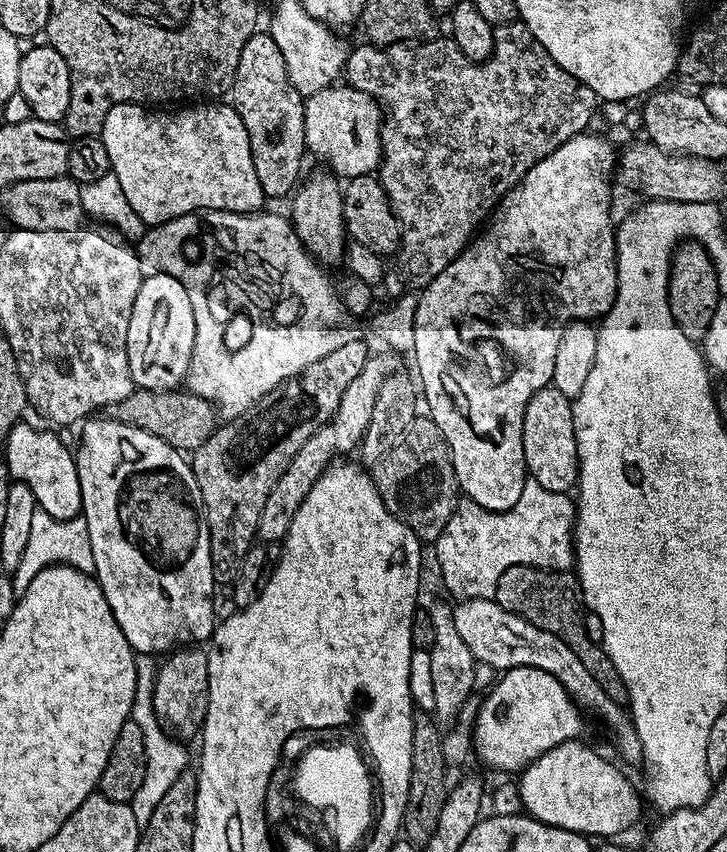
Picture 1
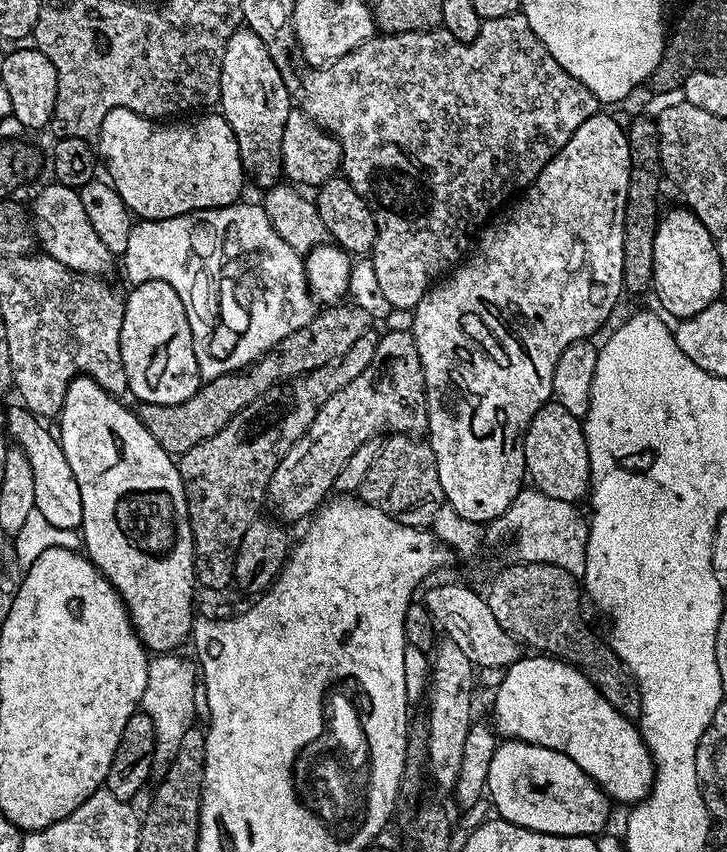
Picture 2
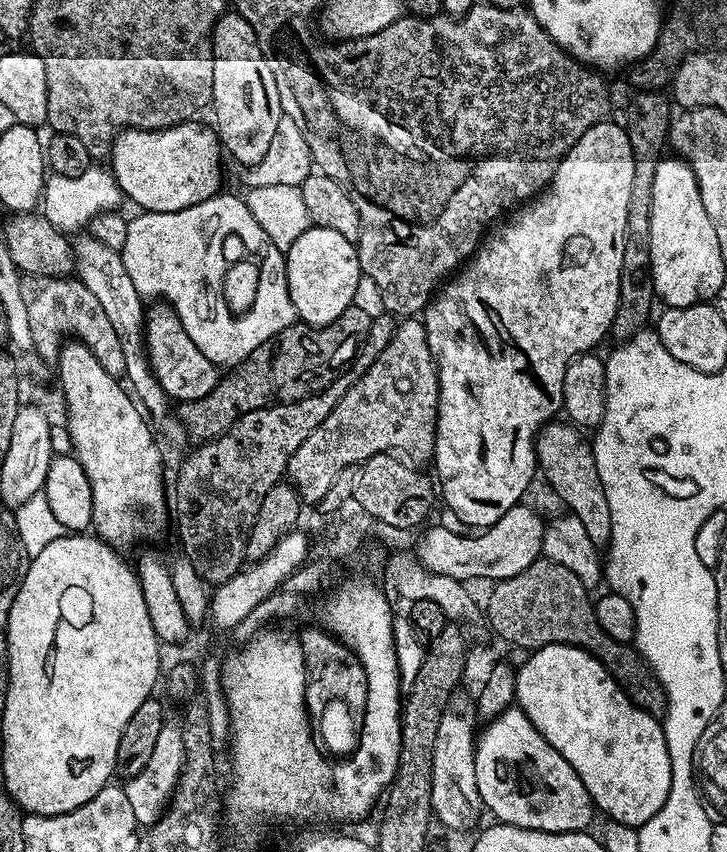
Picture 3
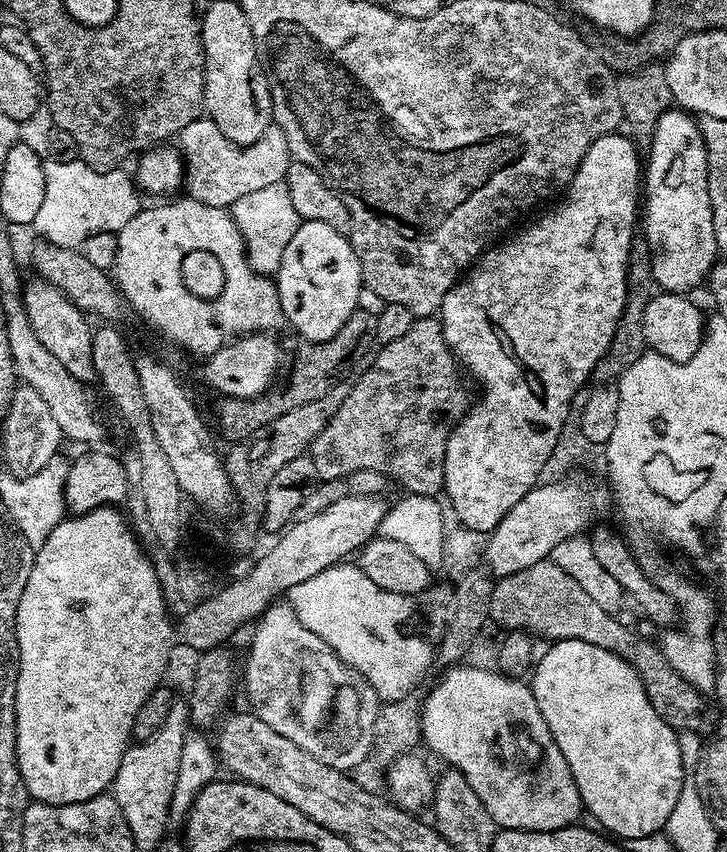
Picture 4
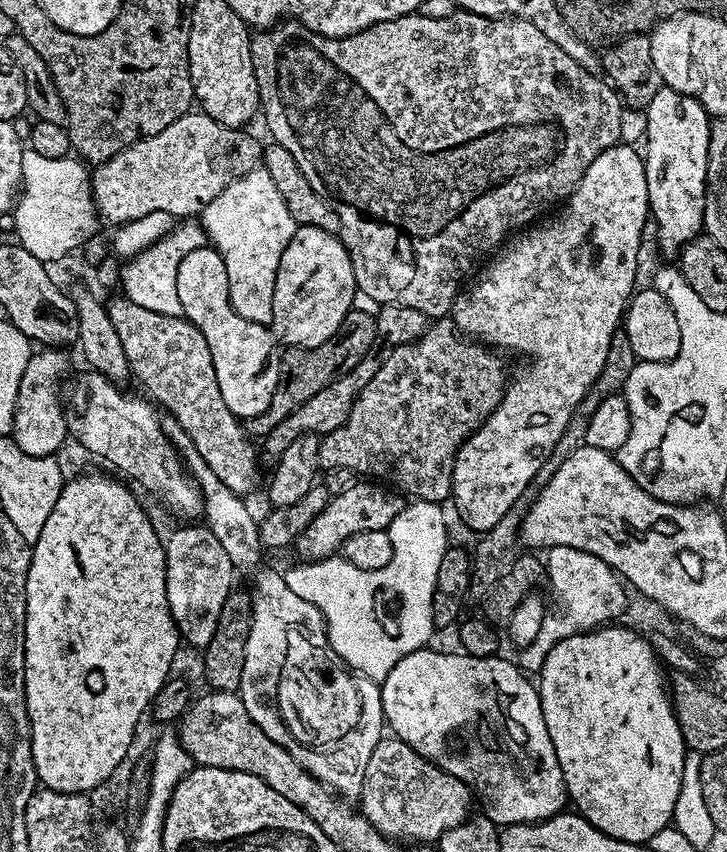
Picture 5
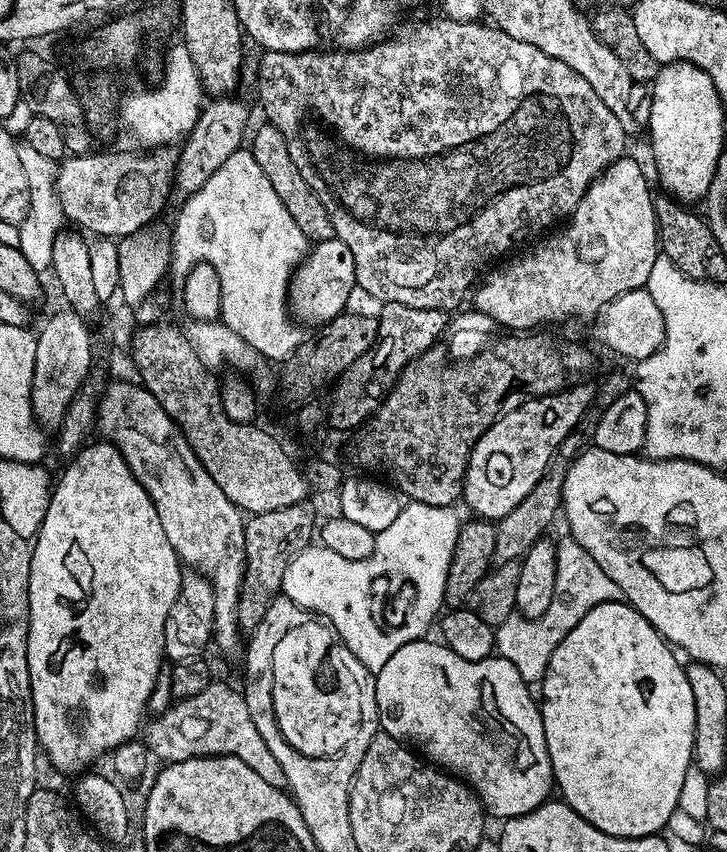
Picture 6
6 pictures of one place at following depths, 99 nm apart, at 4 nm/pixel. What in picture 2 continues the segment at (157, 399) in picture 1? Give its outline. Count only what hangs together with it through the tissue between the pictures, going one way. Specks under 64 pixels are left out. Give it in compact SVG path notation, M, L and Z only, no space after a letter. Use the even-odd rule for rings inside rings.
M337 302L323 310L317 311L312 321L290 334L281 344L276 345L255 364L237 371L237 376L225 374L213 380L201 383L194 398L186 398L186 402L178 402L174 406L158 406L157 404L140 404L138 415L142 426L150 430L150 434L173 457L183 456L186 450L198 446L198 442L206 442L206 438L214 438L218 430L222 430L250 402L267 394L277 384L292 380L296 376L305 376L308 372L318 370L327 364L337 363L373 327L374 321L366 310L351 302Z

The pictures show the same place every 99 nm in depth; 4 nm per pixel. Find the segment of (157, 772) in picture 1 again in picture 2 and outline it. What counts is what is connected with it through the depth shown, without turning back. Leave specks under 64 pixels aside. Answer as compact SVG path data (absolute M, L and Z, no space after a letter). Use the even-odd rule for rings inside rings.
M156 654L148 661L146 690L142 690L140 708L150 714L156 735L156 754L160 758L171 757L182 742L182 734L197 723L196 700L198 704L198 682L196 668L180 654Z

